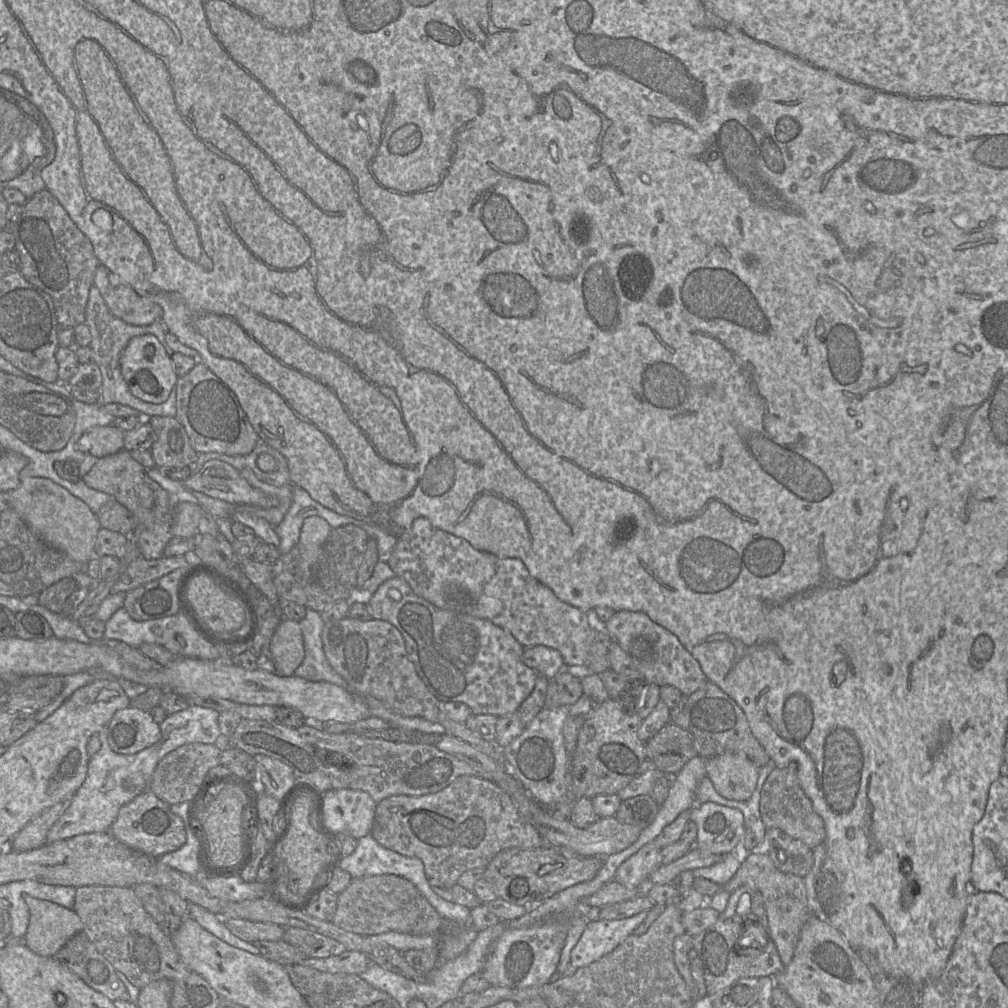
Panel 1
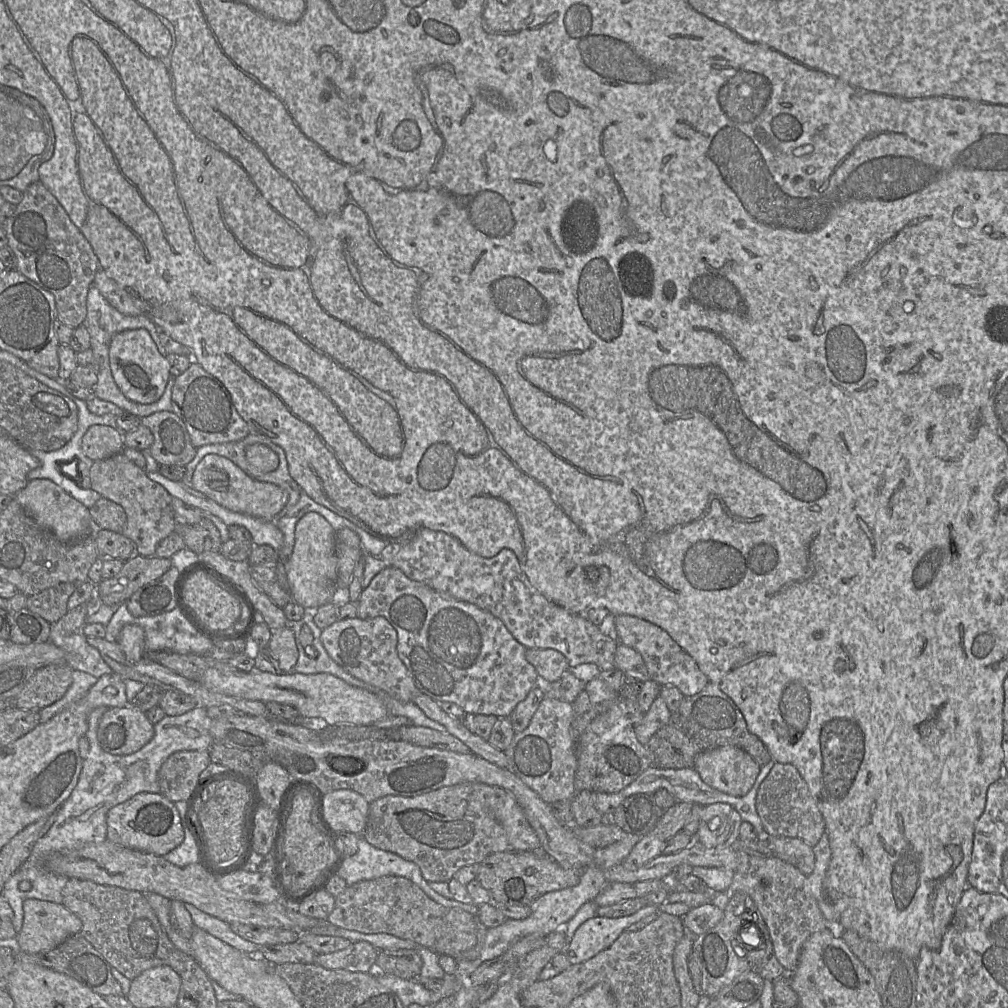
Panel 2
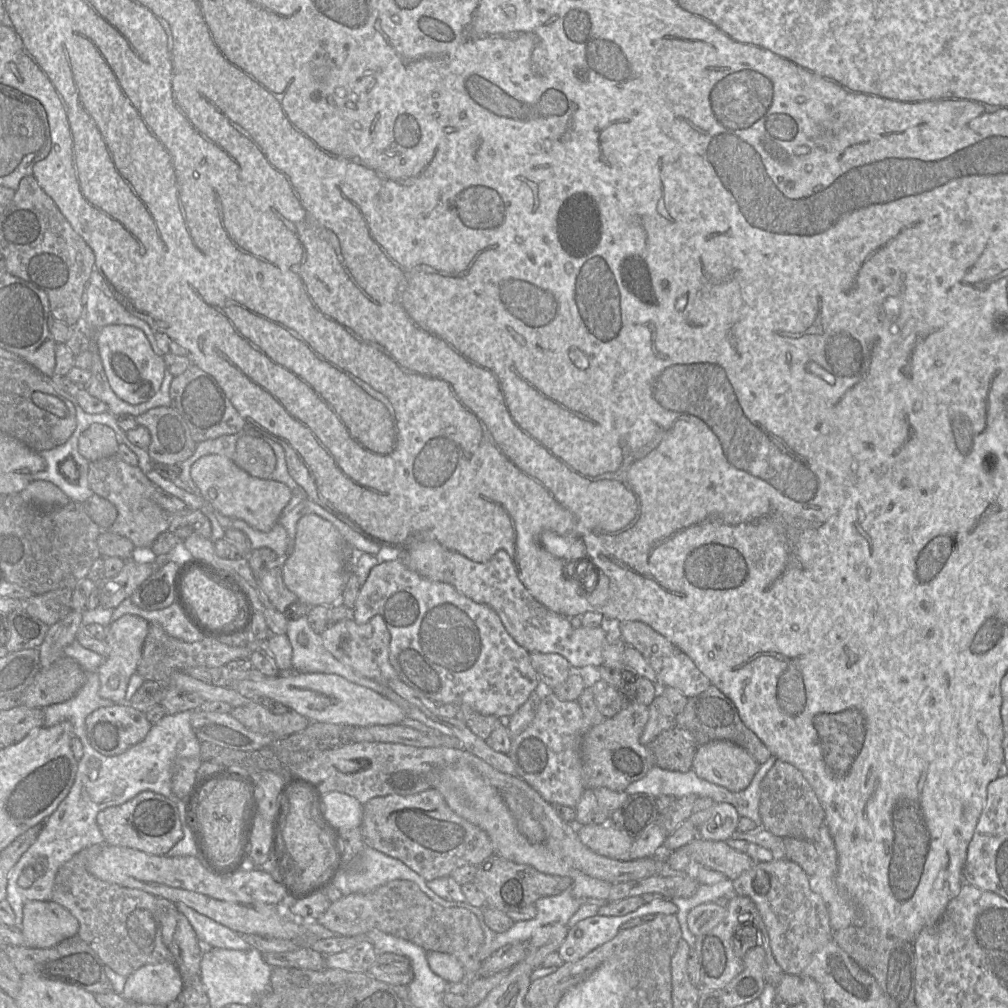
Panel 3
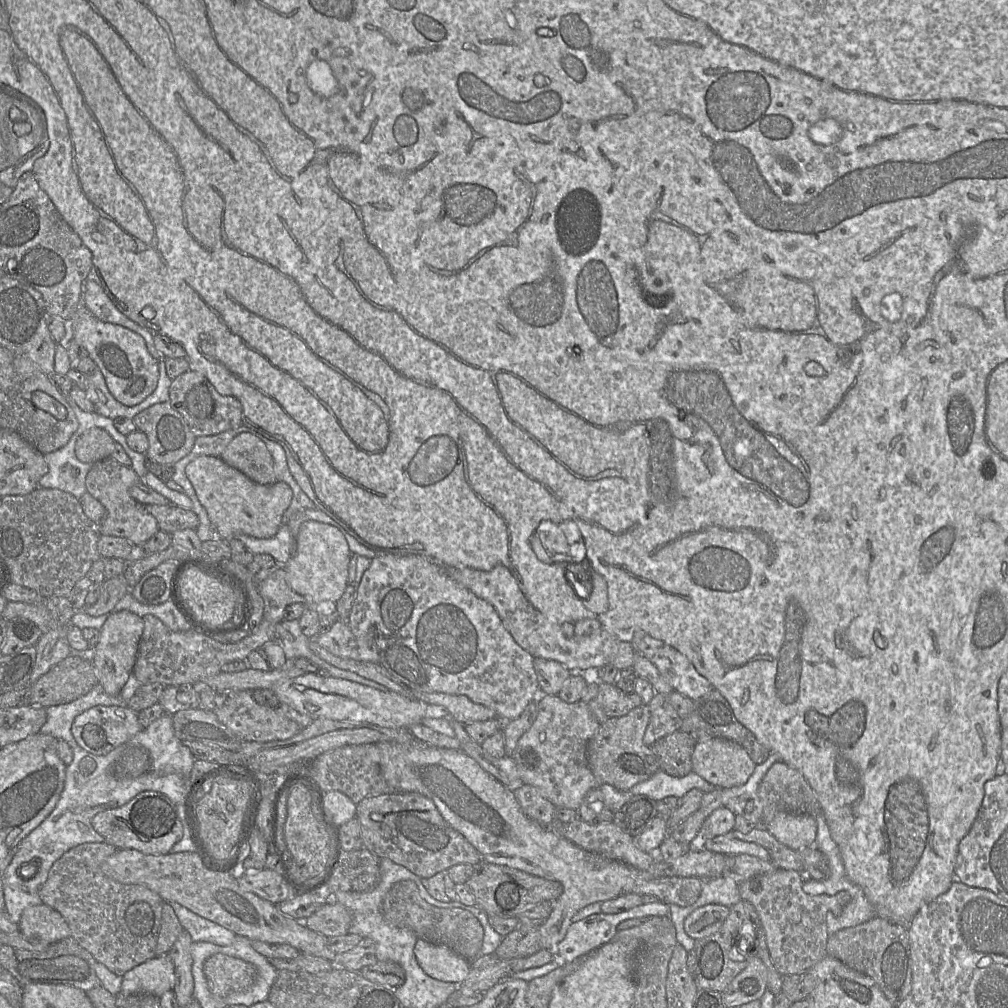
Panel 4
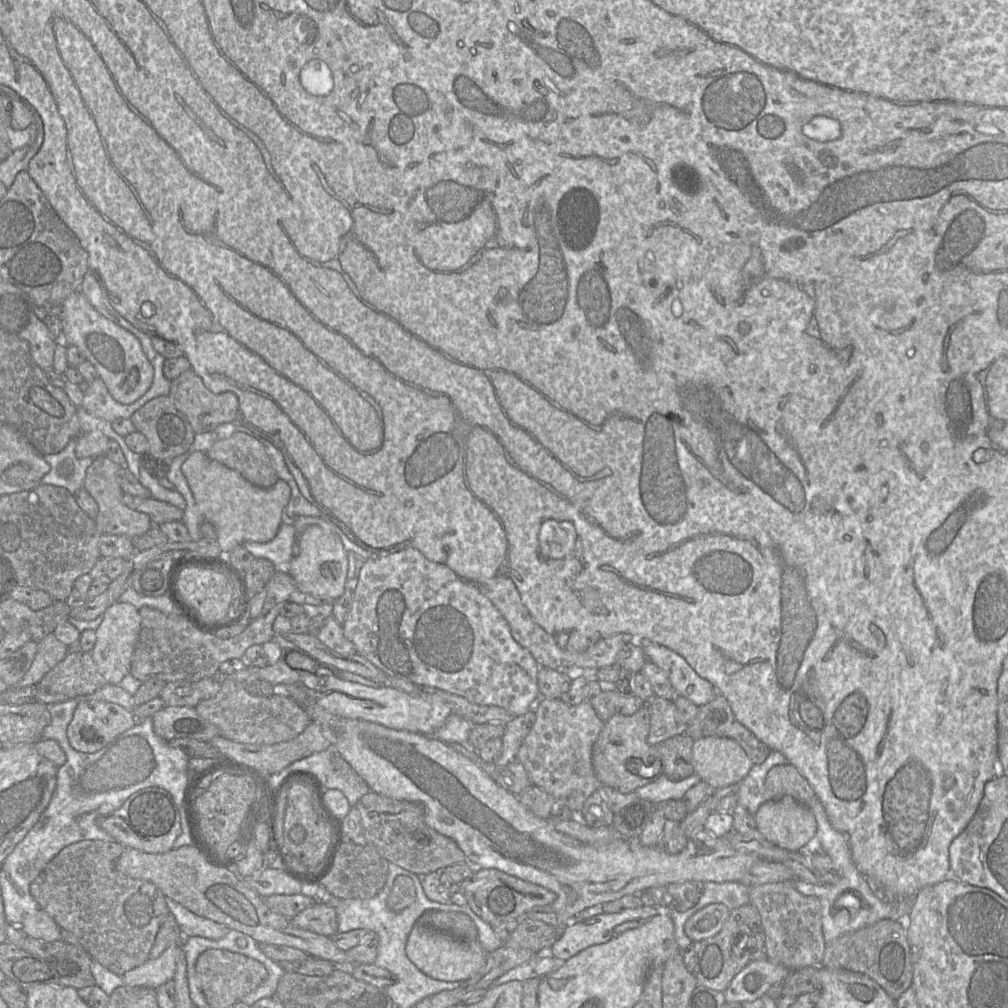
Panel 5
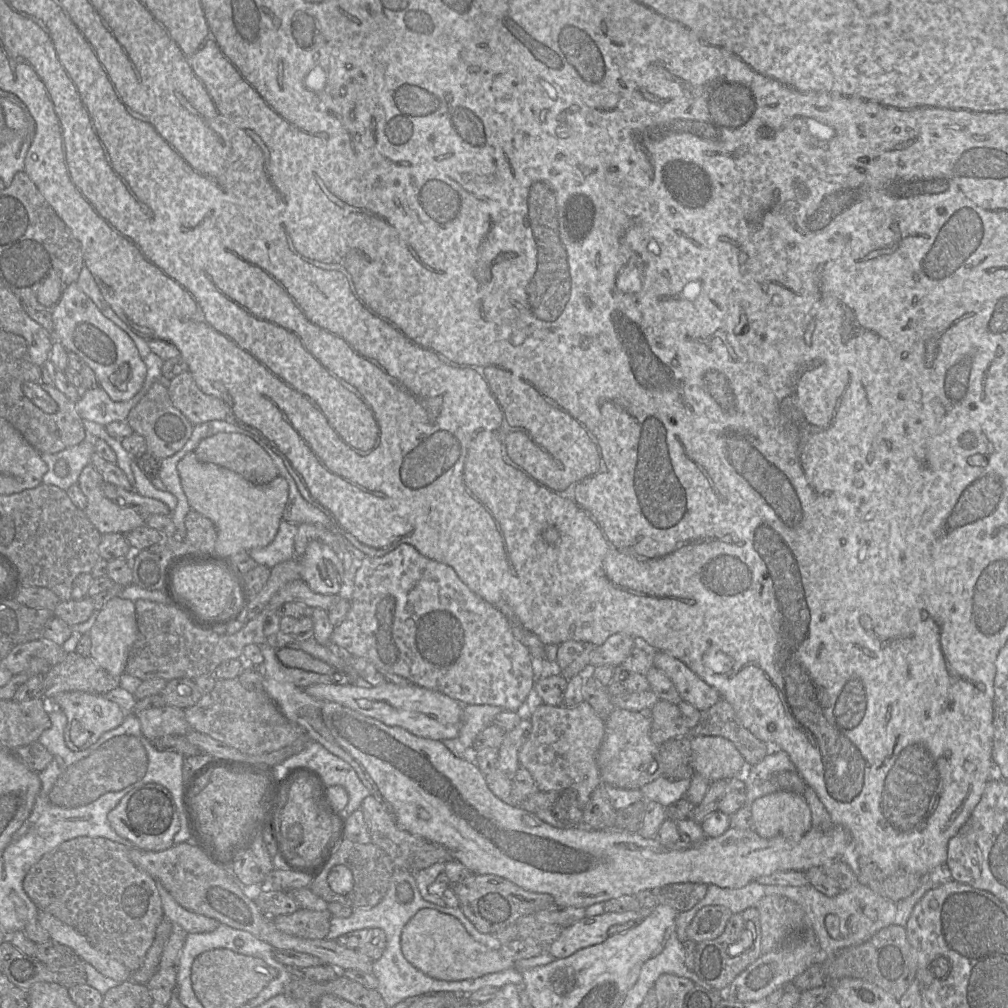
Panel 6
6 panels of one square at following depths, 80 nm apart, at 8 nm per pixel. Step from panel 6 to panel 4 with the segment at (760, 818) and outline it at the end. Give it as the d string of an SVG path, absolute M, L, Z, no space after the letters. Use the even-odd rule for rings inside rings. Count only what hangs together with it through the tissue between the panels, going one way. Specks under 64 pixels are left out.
M780 812L766 825L766 829L780 843L800 851L814 846L817 835L817 821L808 814Z

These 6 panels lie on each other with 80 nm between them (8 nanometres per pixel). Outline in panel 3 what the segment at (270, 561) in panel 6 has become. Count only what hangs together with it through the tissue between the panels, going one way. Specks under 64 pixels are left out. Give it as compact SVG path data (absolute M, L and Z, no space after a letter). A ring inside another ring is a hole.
M214 510L214 515L224 529L237 529L247 535L252 550L267 547L273 550L279 558L286 557L288 535L286 529L277 522L269 532L258 531L240 519L226 517Z

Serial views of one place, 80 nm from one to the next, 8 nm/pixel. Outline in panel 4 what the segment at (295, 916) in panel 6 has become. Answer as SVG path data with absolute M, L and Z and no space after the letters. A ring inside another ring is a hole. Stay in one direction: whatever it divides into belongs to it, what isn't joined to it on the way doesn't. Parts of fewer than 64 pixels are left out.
M327 903L302 922L325 937L342 936L349 931L352 913L340 903Z

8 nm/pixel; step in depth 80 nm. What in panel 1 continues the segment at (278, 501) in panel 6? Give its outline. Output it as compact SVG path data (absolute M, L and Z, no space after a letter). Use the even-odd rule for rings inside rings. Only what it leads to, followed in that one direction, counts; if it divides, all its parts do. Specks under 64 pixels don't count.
M212 459L204 463L183 485L190 491L223 500L231 504L246 504L262 508L278 505L278 498L251 486L238 470L221 460Z

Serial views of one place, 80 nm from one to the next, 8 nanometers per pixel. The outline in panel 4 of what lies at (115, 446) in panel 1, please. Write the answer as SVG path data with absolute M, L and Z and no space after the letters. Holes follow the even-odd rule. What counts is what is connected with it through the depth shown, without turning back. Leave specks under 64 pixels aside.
M93 427L85 431L76 442L75 454L84 463L95 463L111 457L116 441L104 429Z

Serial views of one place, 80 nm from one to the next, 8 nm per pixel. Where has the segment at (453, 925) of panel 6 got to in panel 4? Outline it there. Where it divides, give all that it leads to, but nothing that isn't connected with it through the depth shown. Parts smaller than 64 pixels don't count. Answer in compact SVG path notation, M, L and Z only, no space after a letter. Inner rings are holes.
M417 939L414 955L422 970L431 978L462 984L468 977L471 963L443 945Z

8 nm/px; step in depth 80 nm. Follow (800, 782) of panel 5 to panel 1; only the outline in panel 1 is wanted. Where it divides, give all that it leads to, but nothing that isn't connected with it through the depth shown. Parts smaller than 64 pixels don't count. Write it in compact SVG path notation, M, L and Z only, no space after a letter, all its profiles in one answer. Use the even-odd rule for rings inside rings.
M775 768L769 774L761 790L759 811L766 830L777 828L811 849L825 841L824 821L813 809L812 802L804 793L792 769Z

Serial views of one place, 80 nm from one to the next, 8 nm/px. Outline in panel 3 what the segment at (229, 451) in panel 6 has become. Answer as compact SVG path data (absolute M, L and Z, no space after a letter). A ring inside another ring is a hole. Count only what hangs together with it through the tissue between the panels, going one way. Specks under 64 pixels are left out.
M252 436L238 439L232 461L259 479L269 479L276 467L276 456L272 448L263 440Z

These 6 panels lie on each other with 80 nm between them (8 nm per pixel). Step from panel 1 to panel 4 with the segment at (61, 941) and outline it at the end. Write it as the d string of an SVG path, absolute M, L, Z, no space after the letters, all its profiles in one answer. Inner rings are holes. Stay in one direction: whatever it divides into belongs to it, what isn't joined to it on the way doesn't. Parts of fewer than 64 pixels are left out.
M45 904L25 908L18 927L24 936L49 945L71 936L69 925L63 916Z

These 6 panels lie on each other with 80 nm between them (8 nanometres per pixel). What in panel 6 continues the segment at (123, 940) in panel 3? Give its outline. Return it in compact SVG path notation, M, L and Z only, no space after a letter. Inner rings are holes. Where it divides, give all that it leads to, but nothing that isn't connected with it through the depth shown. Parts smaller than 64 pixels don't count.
M81 836L61 843L53 850L46 853L30 868L23 880L23 889L36 904L39 911L50 913L63 923L73 927L82 934L95 949L123 963L131 972L135 972L142 966L146 953L155 939L156 929L164 918L161 898L157 889L157 881L132 863L127 847L103 837Z

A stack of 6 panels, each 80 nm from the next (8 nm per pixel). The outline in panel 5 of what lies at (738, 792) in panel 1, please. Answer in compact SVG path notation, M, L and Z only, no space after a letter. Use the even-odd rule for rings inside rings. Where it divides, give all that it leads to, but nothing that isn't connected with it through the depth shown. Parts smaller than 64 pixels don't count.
M707 736L694 740L692 765L701 781L714 790L738 784L753 763L734 739Z

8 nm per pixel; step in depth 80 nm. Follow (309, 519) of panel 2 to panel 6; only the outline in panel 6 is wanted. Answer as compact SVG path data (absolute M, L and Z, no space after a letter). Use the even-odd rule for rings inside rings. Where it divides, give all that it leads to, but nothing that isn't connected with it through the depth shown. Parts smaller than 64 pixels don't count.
M317 540L310 541L304 555L298 560L302 567L302 580L313 592L339 595L343 583L344 565L330 546Z

